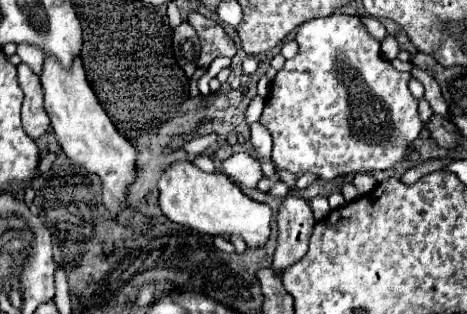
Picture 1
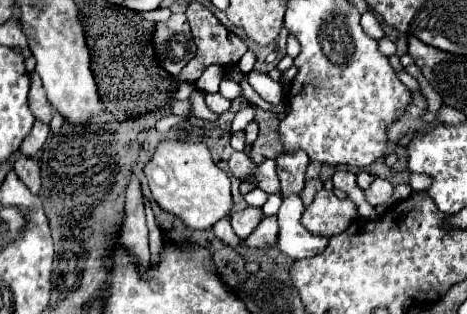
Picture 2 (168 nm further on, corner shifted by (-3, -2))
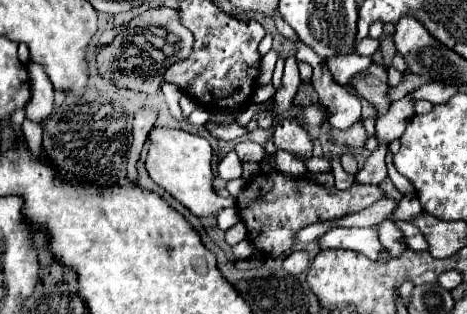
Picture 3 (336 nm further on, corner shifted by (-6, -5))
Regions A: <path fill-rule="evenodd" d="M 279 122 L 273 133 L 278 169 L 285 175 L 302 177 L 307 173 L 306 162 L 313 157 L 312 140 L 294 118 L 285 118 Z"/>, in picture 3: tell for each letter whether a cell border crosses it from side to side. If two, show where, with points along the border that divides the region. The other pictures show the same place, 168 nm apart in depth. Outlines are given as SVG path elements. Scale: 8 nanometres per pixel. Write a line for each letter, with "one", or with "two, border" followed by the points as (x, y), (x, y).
A: two, border (277, 149), (288, 149), (296, 153), (305, 162)

